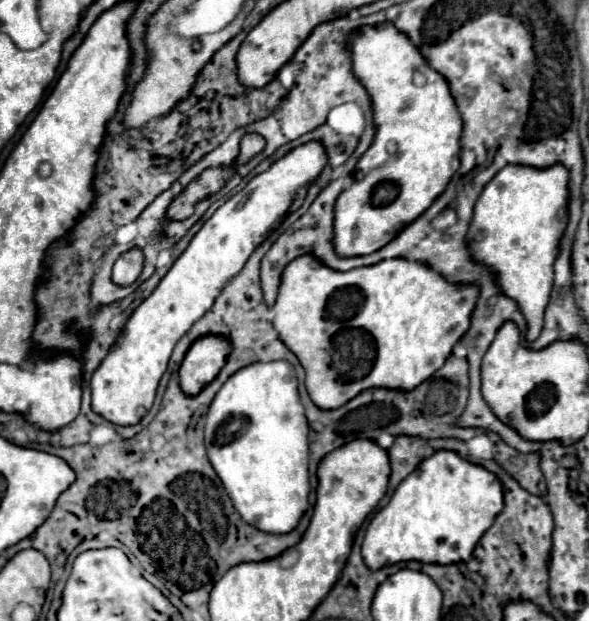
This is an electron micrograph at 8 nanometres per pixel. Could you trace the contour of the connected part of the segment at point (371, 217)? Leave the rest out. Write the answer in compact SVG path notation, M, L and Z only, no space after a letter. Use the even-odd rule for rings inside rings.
M391 23L359 27L349 35L347 45L351 47L351 71L359 79L359 83L363 83L367 95L371 95L375 139L369 149L359 157L355 167L357 171L367 171L365 177L361 181L355 181L349 189L341 191L335 201L335 231L331 241L339 257L361 257L375 253L391 239L395 239L405 229L405 225L409 225L423 211L427 211L427 207L445 191L449 179L459 169L459 137L463 125L455 101L449 95L449 85L445 77L433 71L421 57L419 49L409 41L409 37L397 31ZM383 181L397 183L399 195L385 207L373 207L371 195Z

